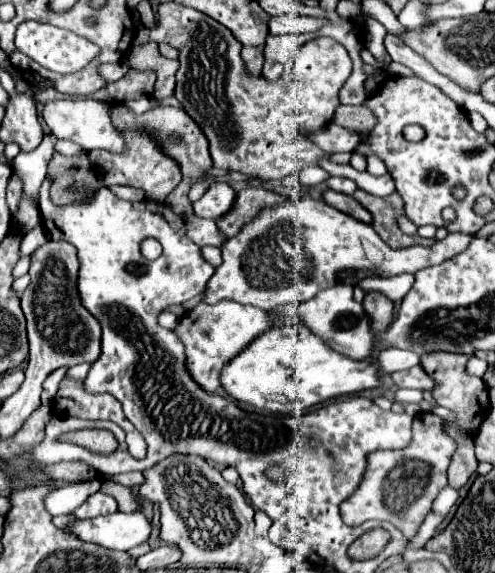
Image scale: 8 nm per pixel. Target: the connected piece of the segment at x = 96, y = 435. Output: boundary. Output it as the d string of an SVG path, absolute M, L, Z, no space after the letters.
M97 428L73 430L73 432L63 434L59 440L69 442L69 444L77 444L77 446L83 446L89 452L105 452L105 454L111 454L119 446L117 444L117 438L109 430L97 430Z

